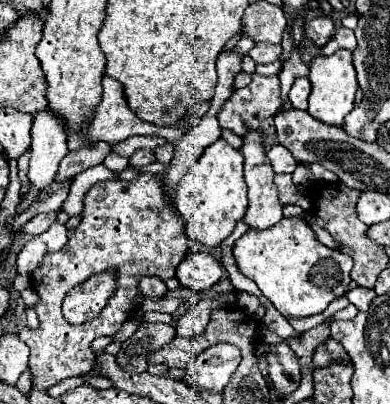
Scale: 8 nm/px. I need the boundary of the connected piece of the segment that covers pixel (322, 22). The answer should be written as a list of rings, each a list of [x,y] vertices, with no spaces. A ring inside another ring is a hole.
[[[316,17],[306,25],[306,35],[310,41],[314,41],[316,45],[326,45],[328,39],[334,33],[334,23],[330,17]]]

